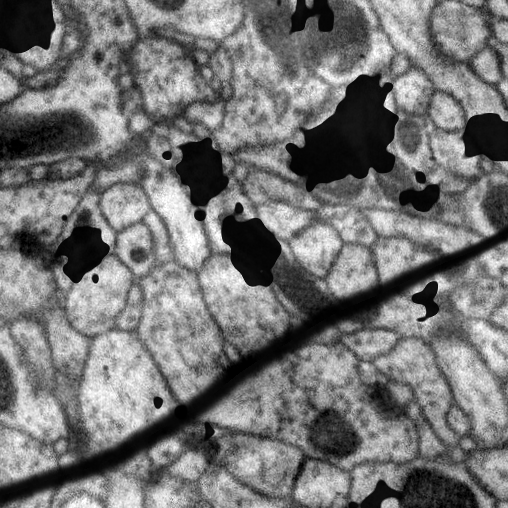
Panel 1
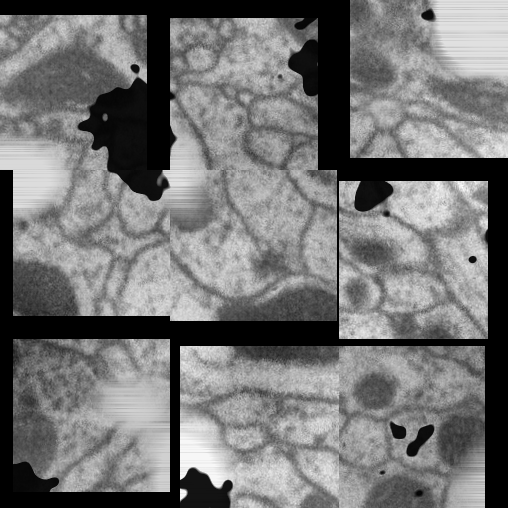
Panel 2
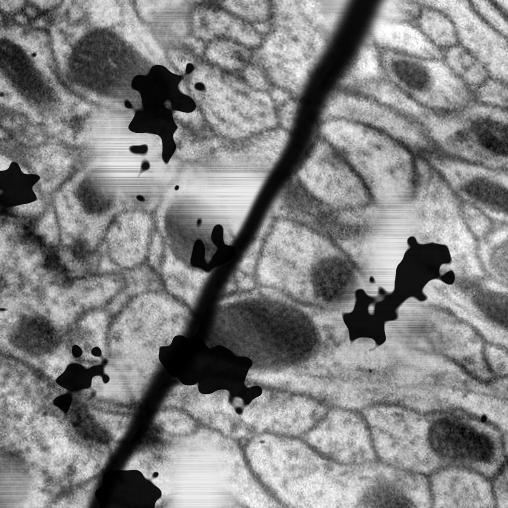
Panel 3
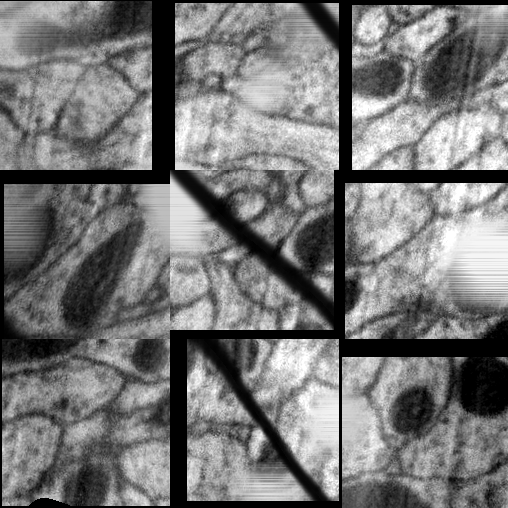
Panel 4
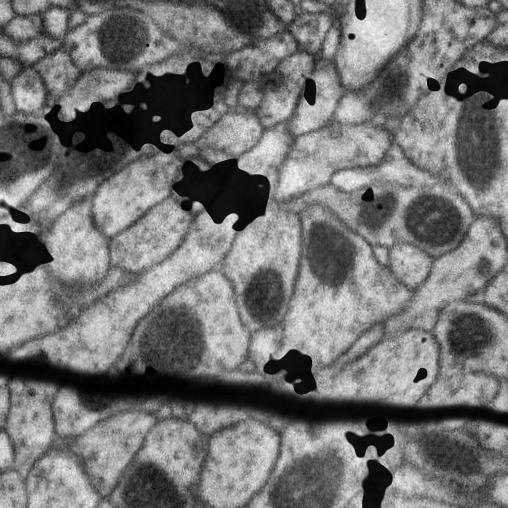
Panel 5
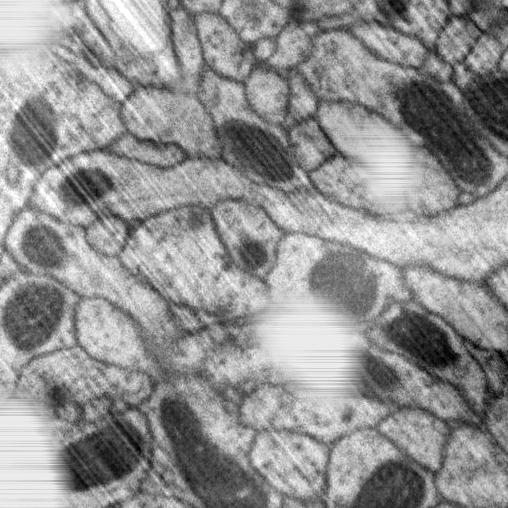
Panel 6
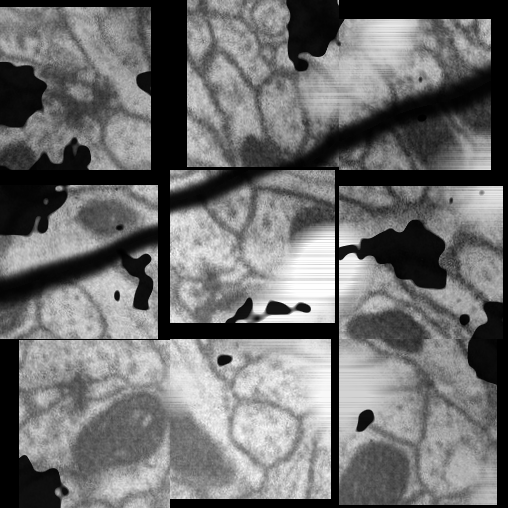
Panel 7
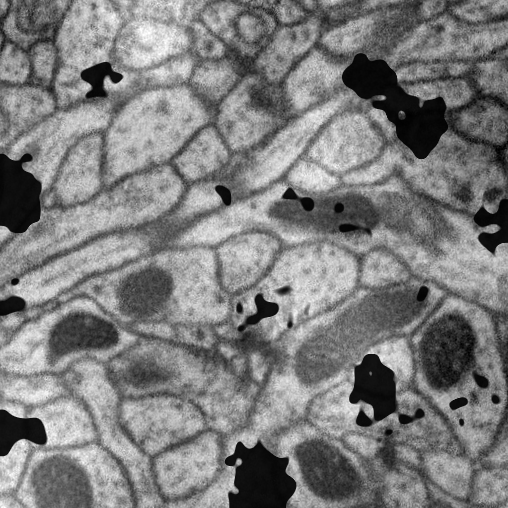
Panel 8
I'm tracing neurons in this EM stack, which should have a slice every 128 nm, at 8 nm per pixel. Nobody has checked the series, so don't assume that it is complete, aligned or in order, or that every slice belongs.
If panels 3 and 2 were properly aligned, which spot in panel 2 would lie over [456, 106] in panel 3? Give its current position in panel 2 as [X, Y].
[505, 92]

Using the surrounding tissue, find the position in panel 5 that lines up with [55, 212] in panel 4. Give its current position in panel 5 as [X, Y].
[427, 47]

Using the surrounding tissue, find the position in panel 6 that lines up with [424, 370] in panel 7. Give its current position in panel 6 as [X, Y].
[442, 385]

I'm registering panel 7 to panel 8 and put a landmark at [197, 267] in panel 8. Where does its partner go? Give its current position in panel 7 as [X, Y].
[265, 207]

